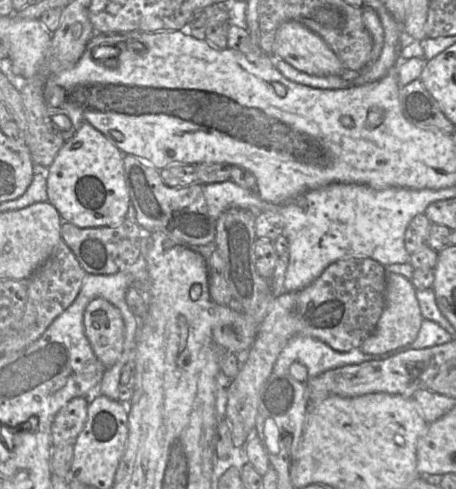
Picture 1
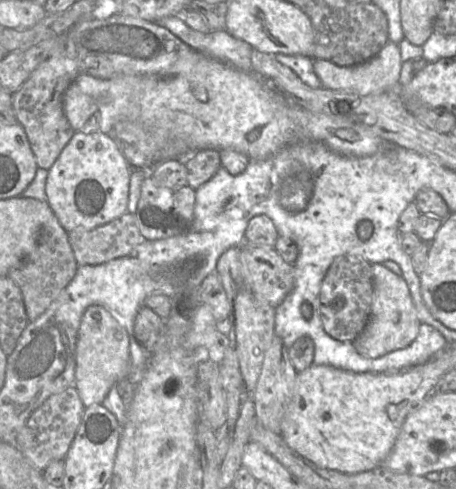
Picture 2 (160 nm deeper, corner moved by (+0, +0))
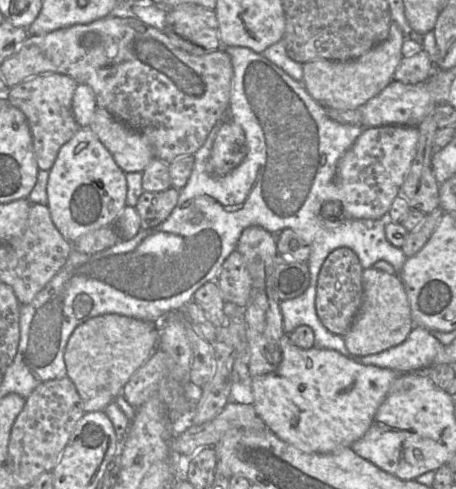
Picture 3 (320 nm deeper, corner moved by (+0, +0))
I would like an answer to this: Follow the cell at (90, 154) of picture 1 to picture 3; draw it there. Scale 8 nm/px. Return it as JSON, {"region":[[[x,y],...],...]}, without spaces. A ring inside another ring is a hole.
{"region":[[[79,128],[59,150],[49,170],[47,206],[53,224],[73,243],[79,237],[114,224],[126,206],[126,173],[89,128]]]}

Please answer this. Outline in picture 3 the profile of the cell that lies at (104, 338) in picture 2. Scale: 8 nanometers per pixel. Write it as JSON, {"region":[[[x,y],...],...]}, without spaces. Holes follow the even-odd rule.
{"region":[[[119,314],[90,318],[71,333],[64,351],[67,377],[75,385],[86,412],[103,411],[157,347],[159,322]]]}

